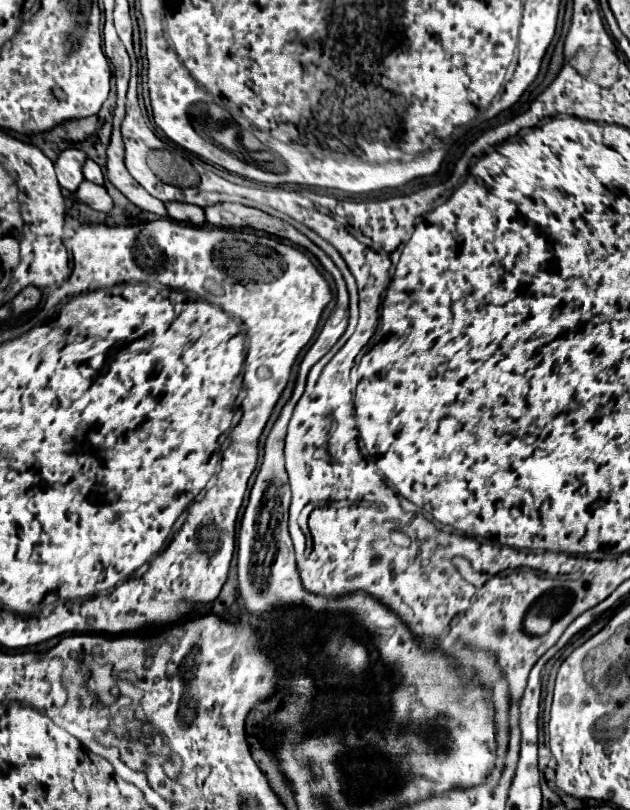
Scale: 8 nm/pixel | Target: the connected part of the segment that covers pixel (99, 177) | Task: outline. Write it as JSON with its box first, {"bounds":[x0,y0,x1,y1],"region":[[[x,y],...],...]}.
{"bounds":[84,159,104,185],"region":[[[88,159],[86,161],[86,165],[84,165],[84,177],[88,179],[88,181],[92,181],[92,183],[96,183],[96,185],[102,185],[104,183],[104,175],[102,175],[102,169],[92,161],[92,159]]]}

